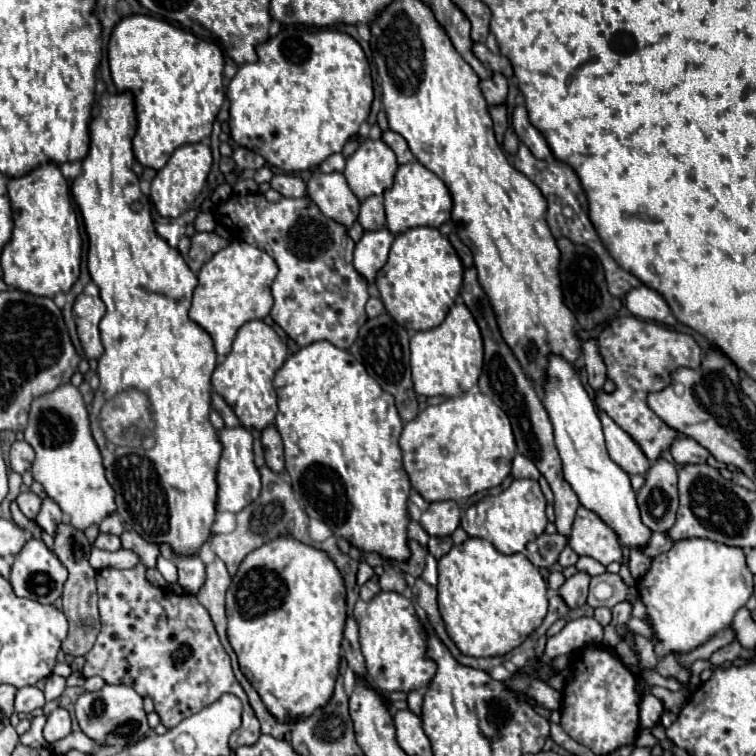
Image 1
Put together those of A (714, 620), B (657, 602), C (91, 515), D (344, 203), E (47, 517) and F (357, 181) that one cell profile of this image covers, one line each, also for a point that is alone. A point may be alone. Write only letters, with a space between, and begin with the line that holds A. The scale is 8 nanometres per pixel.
A B
C
D
E
F

